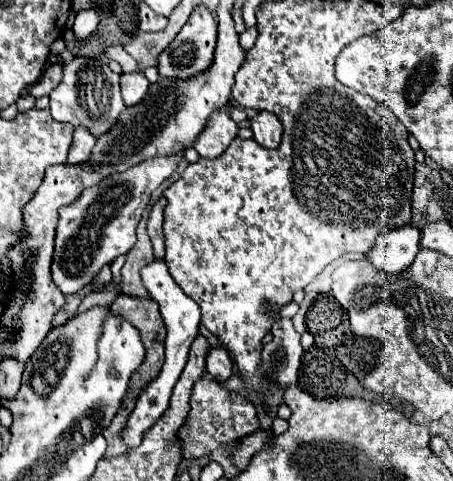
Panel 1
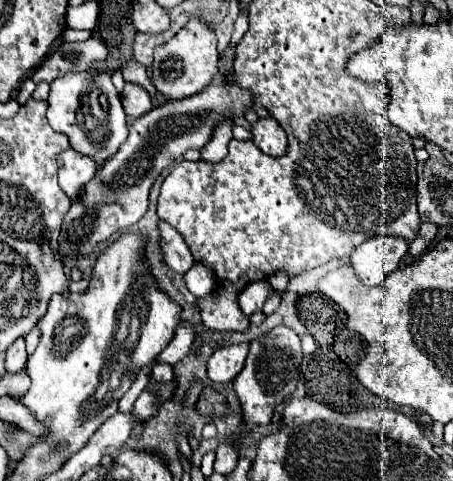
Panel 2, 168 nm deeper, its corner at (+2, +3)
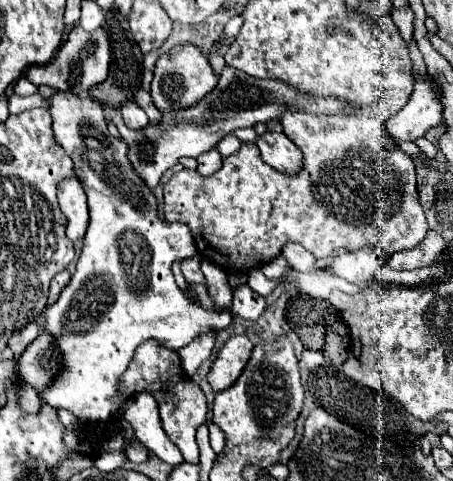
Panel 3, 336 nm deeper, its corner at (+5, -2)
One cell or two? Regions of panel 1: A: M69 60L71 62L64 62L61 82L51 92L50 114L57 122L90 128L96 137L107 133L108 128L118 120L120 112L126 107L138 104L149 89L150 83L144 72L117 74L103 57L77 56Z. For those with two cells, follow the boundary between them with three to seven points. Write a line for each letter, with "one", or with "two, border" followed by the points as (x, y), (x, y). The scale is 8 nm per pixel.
A: two, border (120, 75), (119, 89), (126, 106)

